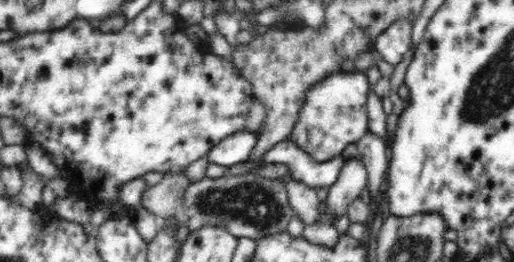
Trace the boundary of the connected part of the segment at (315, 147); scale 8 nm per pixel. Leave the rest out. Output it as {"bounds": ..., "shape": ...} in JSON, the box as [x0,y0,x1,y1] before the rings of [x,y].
{"bounds":[289,70,372,162],"shape":[[[342,70],[334,71],[322,80],[315,82],[305,90],[303,105],[298,113],[289,139],[295,142],[305,153],[317,162],[328,162],[348,144],[358,142],[369,132],[367,115],[367,96],[372,85],[362,71],[351,73]]]}

